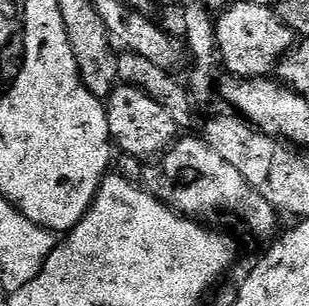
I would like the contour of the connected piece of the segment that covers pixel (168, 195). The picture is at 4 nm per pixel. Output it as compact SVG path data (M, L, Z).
M185 134L174 140L150 163L154 164L145 172L144 187L173 211L190 218L205 218L201 216L216 208L221 212L234 212L249 227L251 235L261 240L267 239L277 228L277 209L271 206L271 202L267 202L267 198L263 198L263 194L249 185L247 178L243 178L243 174L239 174L231 162L215 154L205 139L200 135L189 135L193 134Z

